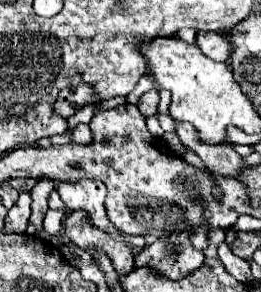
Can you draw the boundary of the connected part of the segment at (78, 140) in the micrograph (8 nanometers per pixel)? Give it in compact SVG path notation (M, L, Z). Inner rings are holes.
M79 124L73 130L67 130L71 134L71 144L89 144L92 141L92 133L89 125Z

